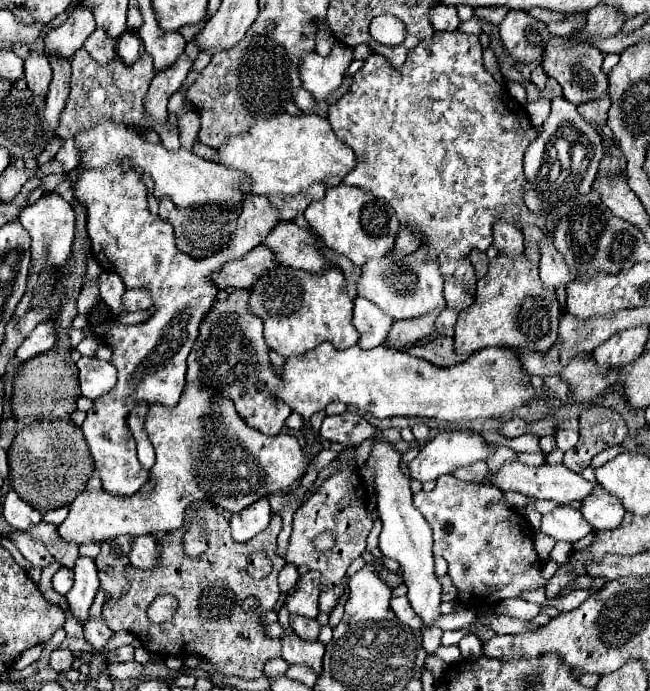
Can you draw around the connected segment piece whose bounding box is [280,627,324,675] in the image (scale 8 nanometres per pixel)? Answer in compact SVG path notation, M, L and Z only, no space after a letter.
M288 627L282 631L282 659L288 663L306 663L310 665L318 675L322 669L322 655L324 655L324 645L320 641L304 641L296 637L296 633Z

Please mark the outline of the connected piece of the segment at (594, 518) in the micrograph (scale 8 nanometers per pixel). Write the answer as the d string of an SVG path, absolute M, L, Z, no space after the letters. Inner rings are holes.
M600 485L594 493L582 501L584 519L592 525L594 531L608 531L616 529L624 517L624 507L616 497L610 497Z

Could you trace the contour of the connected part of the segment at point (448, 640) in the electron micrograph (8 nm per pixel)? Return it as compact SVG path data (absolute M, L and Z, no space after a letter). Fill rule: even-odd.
M470 625L468 629L460 629L460 631L444 631L444 635L442 635L442 645L458 645L458 641L460 641L464 635L468 635L472 627L474 627L474 625Z

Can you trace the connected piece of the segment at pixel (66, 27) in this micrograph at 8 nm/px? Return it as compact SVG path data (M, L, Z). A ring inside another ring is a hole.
M80 3L66 23L46 33L46 39L44 39L46 57L68 59L72 63L76 49L82 49L84 41L90 37L90 33L94 33L94 29L96 29L96 23L94 23L92 11Z

